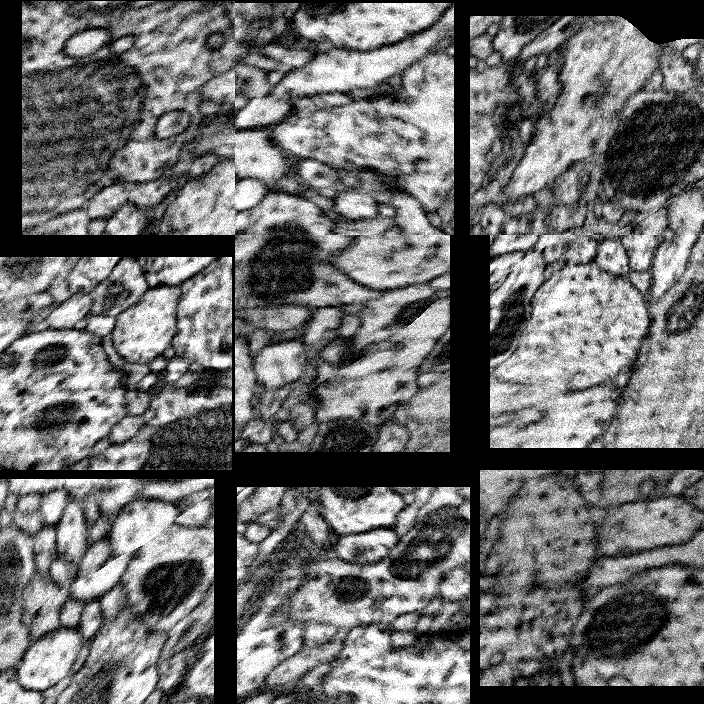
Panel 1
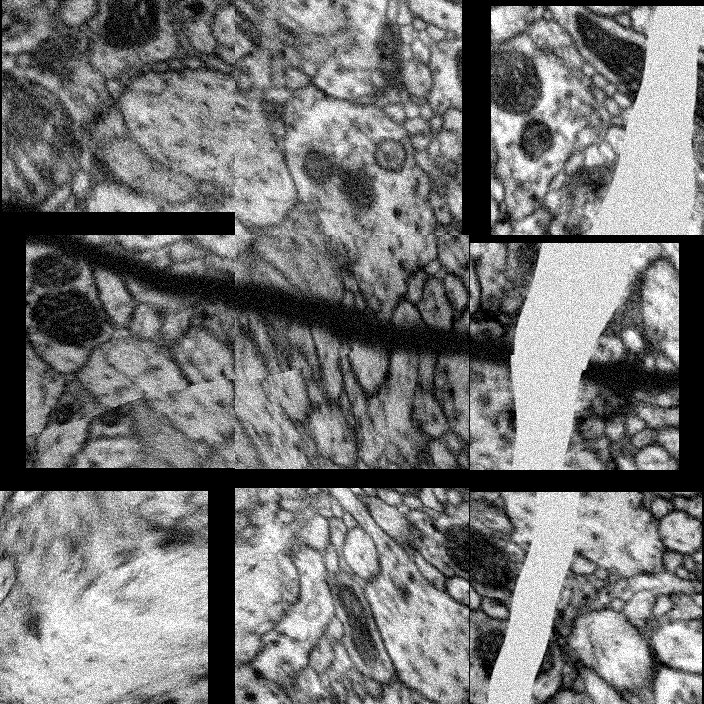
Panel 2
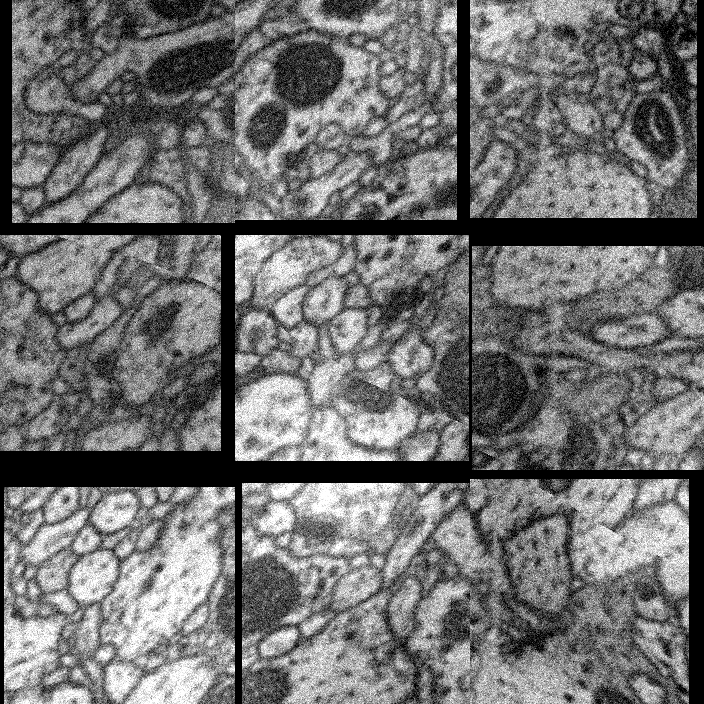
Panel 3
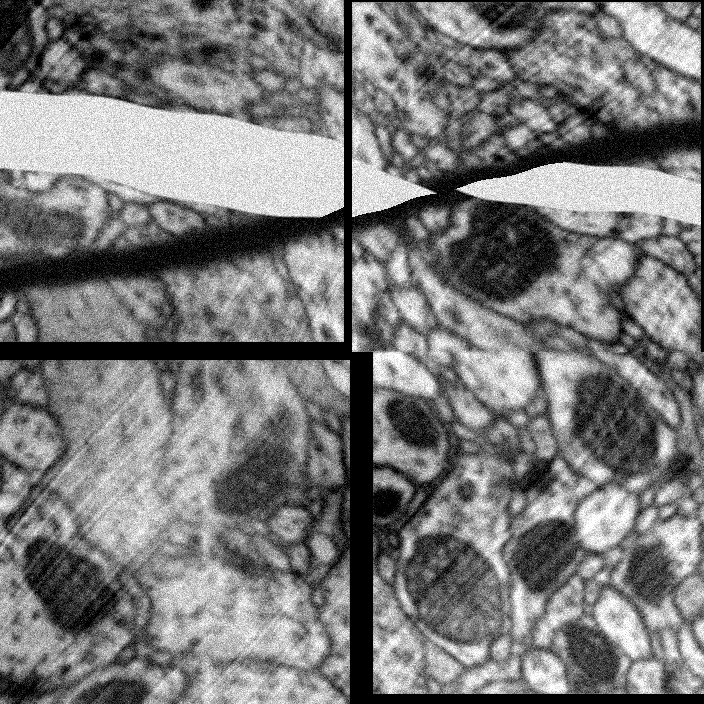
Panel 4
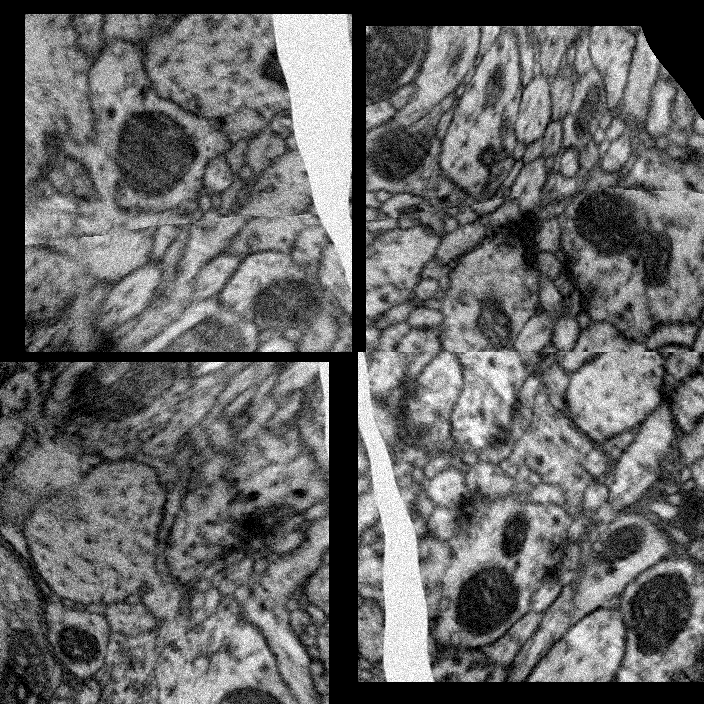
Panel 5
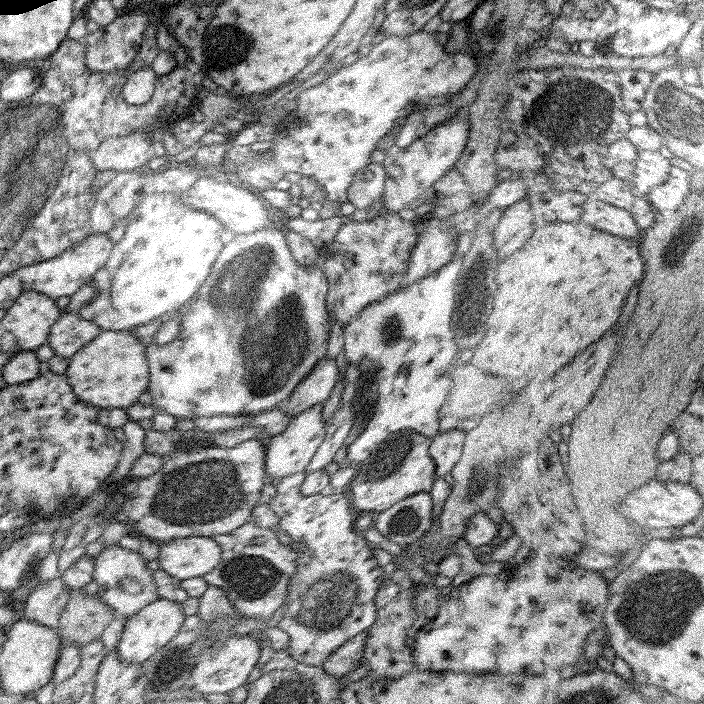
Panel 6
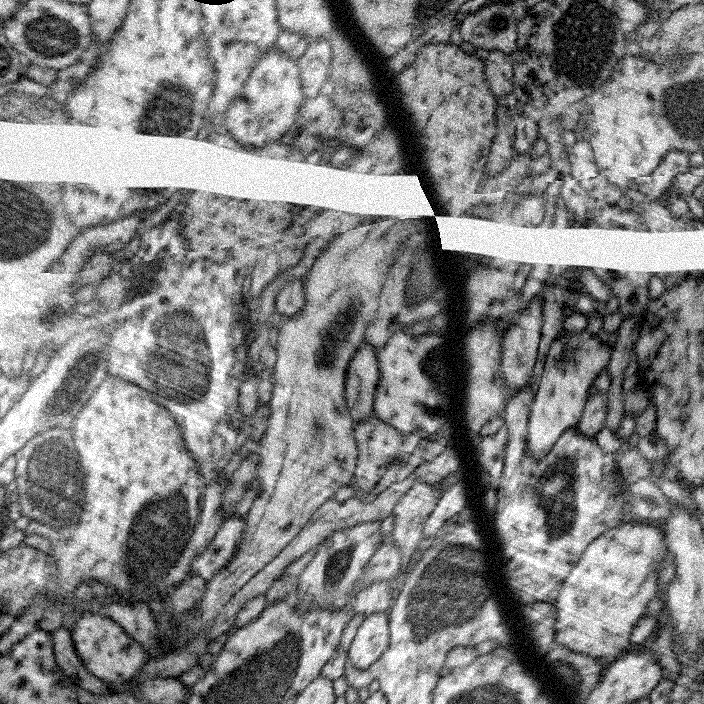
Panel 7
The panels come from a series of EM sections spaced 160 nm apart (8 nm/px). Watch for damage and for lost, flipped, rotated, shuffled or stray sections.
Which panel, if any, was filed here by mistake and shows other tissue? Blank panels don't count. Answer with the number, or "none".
none

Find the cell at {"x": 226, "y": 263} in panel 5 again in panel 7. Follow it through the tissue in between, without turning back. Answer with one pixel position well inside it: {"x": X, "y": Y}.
{"x": 364, "y": 376}

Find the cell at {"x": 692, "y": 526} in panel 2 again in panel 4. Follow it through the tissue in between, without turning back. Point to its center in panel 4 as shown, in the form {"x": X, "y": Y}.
{"x": 625, "y": 626}

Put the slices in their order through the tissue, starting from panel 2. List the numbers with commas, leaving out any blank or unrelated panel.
2, 3, 5, 7, 1, 6, 4

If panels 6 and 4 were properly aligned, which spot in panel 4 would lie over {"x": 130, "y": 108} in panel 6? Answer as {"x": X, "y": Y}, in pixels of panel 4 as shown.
{"x": 648, "y": 103}

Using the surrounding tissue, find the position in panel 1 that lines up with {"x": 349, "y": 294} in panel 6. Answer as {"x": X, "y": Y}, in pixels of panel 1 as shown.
{"x": 390, "y": 272}

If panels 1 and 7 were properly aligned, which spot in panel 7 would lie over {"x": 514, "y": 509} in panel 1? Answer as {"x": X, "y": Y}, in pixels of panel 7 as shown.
{"x": 318, "y": 244}

